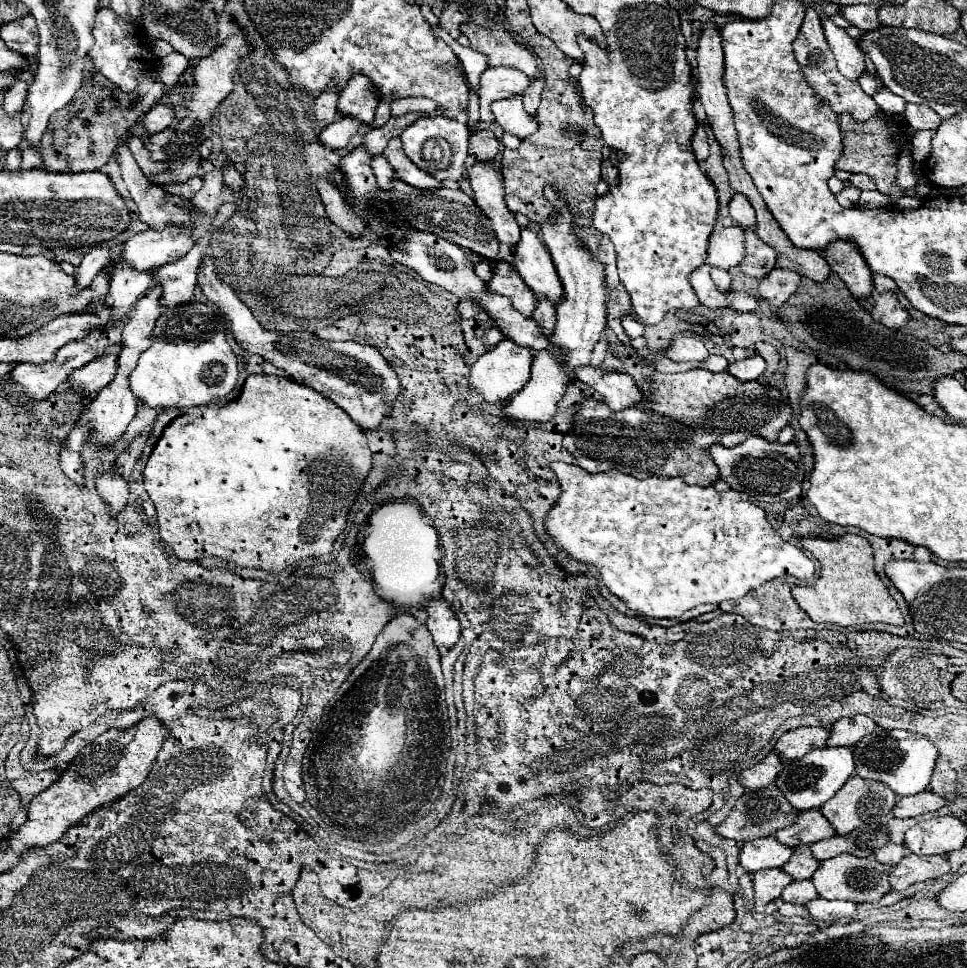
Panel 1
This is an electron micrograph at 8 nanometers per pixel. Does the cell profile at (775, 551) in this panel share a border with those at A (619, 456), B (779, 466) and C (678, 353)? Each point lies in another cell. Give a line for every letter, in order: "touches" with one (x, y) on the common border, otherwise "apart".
A: touches (642, 478)
B: touches (742, 492)
C: apart

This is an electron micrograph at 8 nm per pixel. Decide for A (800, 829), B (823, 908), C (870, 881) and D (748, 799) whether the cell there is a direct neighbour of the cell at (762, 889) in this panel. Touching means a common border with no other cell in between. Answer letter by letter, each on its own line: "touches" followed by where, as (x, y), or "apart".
A: apart
B: apart
C: apart
D: apart

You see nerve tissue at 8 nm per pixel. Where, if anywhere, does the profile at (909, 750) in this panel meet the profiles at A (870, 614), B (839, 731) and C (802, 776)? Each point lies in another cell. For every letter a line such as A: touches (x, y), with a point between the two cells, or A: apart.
A: apart
B: touches (858, 741)
C: touches (853, 760)

